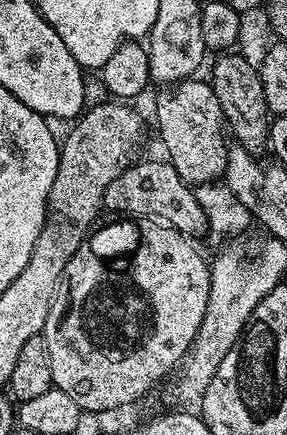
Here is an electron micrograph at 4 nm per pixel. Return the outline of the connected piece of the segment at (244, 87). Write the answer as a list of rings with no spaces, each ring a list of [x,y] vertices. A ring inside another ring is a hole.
[[[237,52],[221,53],[219,58],[212,66],[212,72],[208,75],[208,81],[214,88],[214,94],[218,99],[218,104],[222,107],[225,123],[228,125],[229,131],[235,136],[233,138],[240,146],[248,151],[258,154],[261,149],[265,149],[268,143],[268,127],[270,125],[270,111],[266,104],[265,92],[262,89],[262,80],[259,69],[252,65]]]

